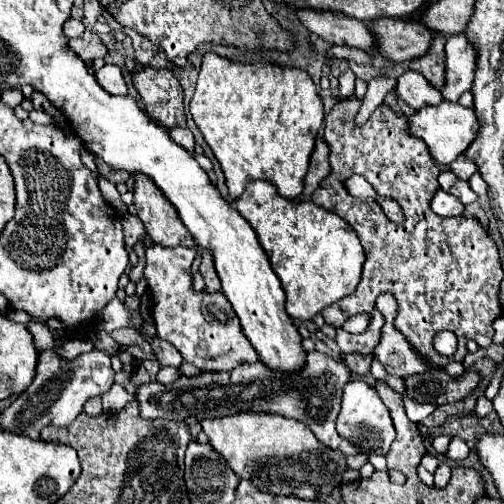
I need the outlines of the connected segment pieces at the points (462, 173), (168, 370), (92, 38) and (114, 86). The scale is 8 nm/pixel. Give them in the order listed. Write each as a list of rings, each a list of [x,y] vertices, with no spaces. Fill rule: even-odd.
[[[458,157],[454,163],[450,163],[450,171],[458,177],[458,179],[470,179],[476,173],[476,165],[470,159]]]
[[[162,367],[160,373],[158,373],[158,381],[164,383],[164,385],[168,385],[174,379],[180,379],[180,377],[182,377],[182,371],[178,367]]]
[[[86,29],[86,31],[82,33],[82,37],[70,39],[70,41],[68,41],[68,47],[74,49],[74,51],[78,51],[84,61],[92,61],[92,59],[104,57],[104,55],[108,53],[108,47],[106,47],[106,45],[100,41],[100,37],[98,37],[94,31],[90,31],[90,29]]]
[[[106,63],[104,67],[100,67],[94,77],[98,79],[98,85],[108,91],[110,95],[126,95],[126,83],[122,77],[122,71],[118,65],[114,63]]]

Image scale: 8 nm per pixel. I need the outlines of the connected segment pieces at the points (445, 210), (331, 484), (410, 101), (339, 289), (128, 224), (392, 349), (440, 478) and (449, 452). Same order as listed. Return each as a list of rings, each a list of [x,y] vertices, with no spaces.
[[[438,189],[430,201],[434,213],[438,213],[440,217],[456,217],[456,215],[462,215],[464,211],[464,205],[458,203],[458,199],[454,199],[450,193]]]
[[[238,413],[222,419],[200,419],[198,423],[208,435],[212,449],[228,461],[232,471],[240,479],[254,483],[260,491],[316,499],[318,493],[328,495],[342,483],[344,455],[324,447],[304,423],[270,413]]]
[[[404,71],[398,77],[398,97],[412,109],[438,105],[442,101],[442,93],[414,71]]]
[[[268,181],[246,183],[246,191],[236,201],[236,209],[256,231],[258,241],[262,249],[266,251],[274,273],[282,281],[282,287],[286,291],[286,311],[290,317],[300,319],[300,321],[310,321],[314,319],[314,315],[322,313],[334,301],[354,293],[360,281],[360,271],[362,271],[366,255],[364,255],[364,249],[360,245],[356,231],[342,217],[314,205],[312,201],[286,199],[278,193],[274,183],[268,183]]]
[[[122,215],[122,225],[124,225],[124,237],[126,237],[126,245],[134,245],[134,243],[138,243],[140,239],[148,245],[150,243],[150,239],[148,239],[148,235],[146,235],[146,231],[144,231],[144,225],[142,225],[142,221],[136,217],[136,215]]]
[[[386,317],[386,325],[382,329],[382,339],[380,339],[380,345],[374,349],[374,355],[380,357],[388,375],[402,377],[402,379],[408,375],[414,375],[414,373],[426,373],[426,371],[434,369],[432,365],[424,363],[424,359],[420,355],[416,355],[416,351],[406,343],[404,335],[400,335],[394,329],[390,317]]]
[[[440,463],[440,467],[434,473],[434,487],[444,487],[450,481],[450,467],[446,463]]]
[[[452,437],[450,445],[448,445],[448,449],[446,449],[446,457],[452,459],[452,461],[462,461],[462,459],[468,457],[468,453],[470,453],[470,449],[468,449],[466,441],[462,441],[462,439],[458,439],[458,437]]]

